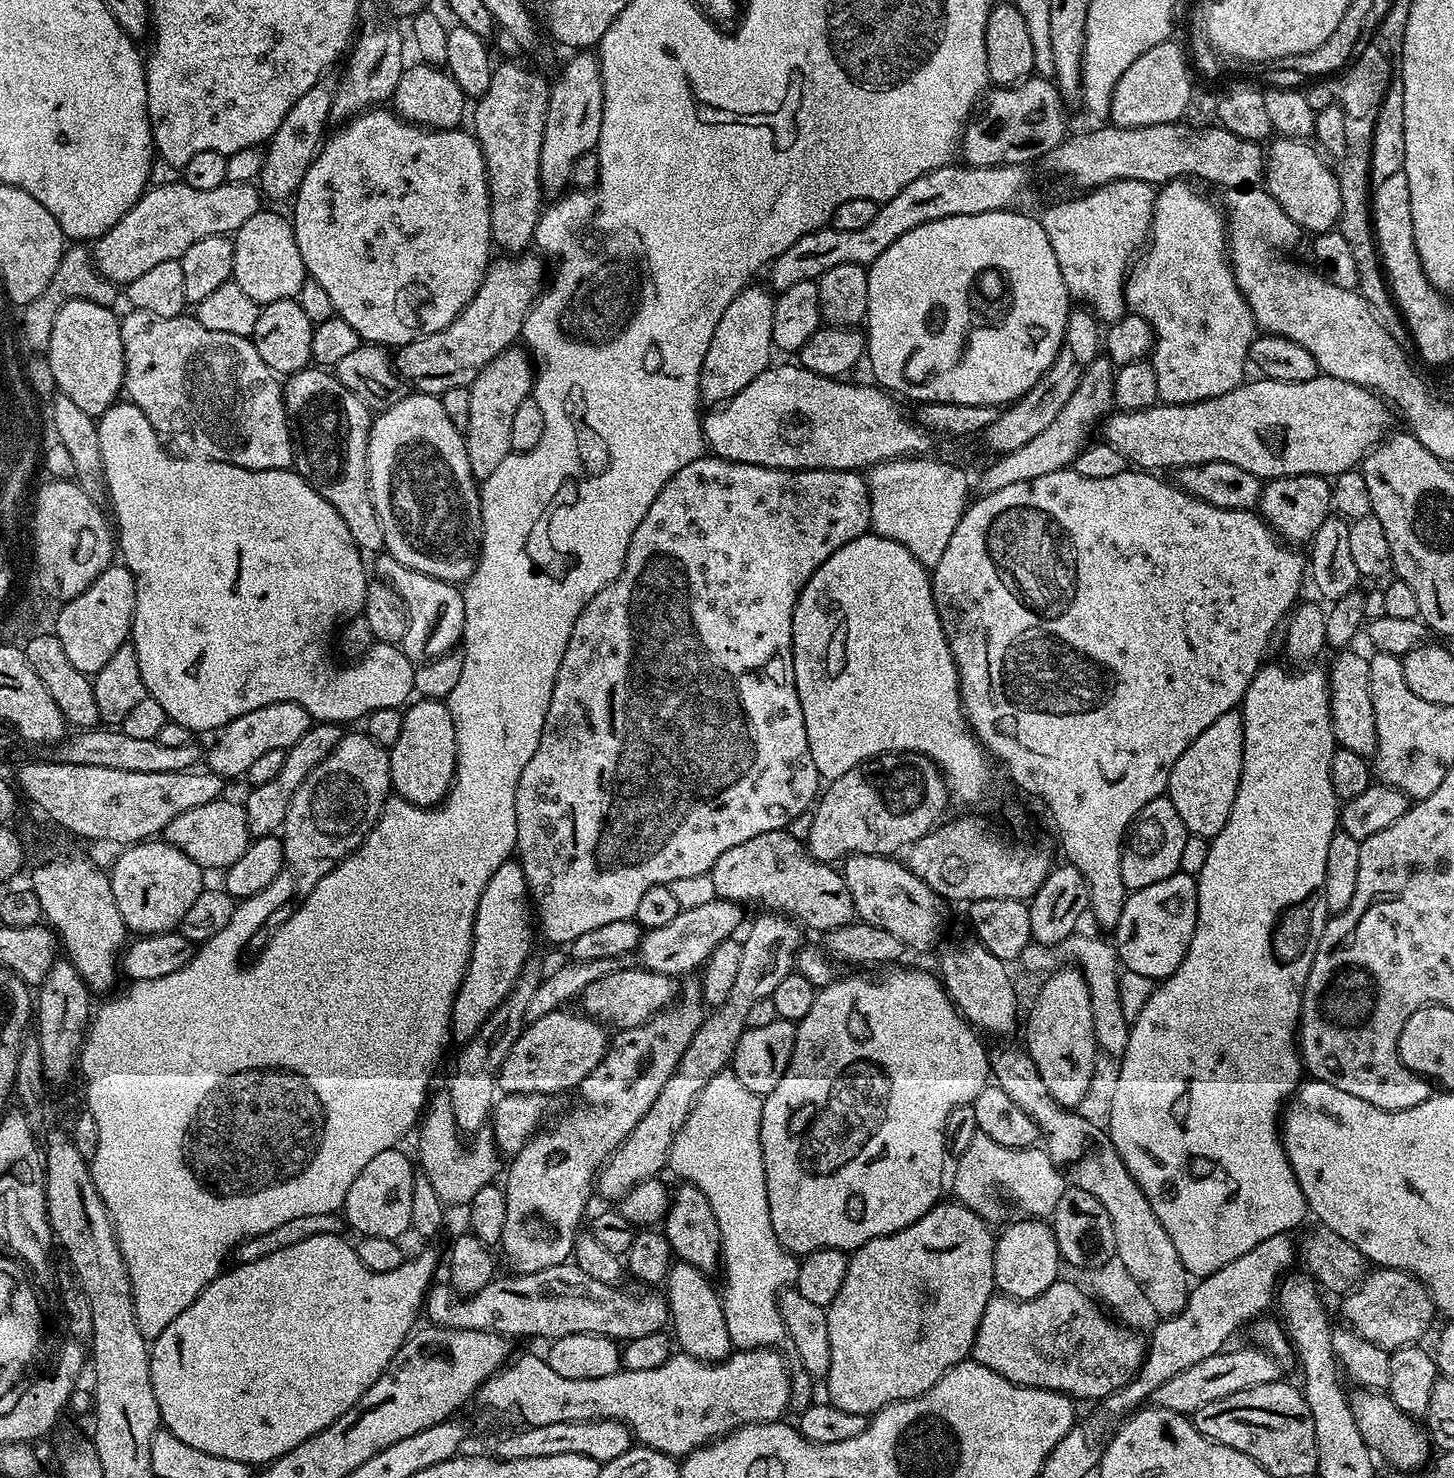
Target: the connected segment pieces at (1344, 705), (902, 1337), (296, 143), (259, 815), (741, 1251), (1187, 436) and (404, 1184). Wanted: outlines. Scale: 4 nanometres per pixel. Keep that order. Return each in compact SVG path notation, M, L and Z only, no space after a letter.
M1340 650L1332 660L1332 668L1328 672L1328 687L1332 706L1332 729L1339 747L1354 750L1354 754L1362 754L1365 758L1376 754L1376 719L1374 718L1374 702L1370 694L1369 657L1360 652Z
M951 1203L936 1204L922 1218L918 1218L913 1224L894 1234L867 1240L848 1261L846 1282L842 1290L838 1290L838 1298L834 1298L834 1302L826 1309L830 1330L830 1370L826 1377L826 1383L828 1383L826 1400L838 1410L846 1410L849 1417L875 1414L888 1404L895 1404L898 1400L912 1400L916 1396L921 1396L926 1390L934 1387L947 1374L948 1369L969 1359L976 1331L982 1322L982 1314L988 1303L992 1301L996 1288L996 1275L994 1274L996 1242L994 1232L988 1229L991 1228L989 1221L979 1216L978 1213L972 1212L964 1204Z
M321 82L315 84L282 118L282 126L267 141L266 151L264 152L264 165L258 177L258 187L265 197L272 200L284 200L293 195L296 189L300 187L302 178L308 172L308 167L318 155L318 149L325 139L326 131L324 127L330 124L332 115L332 94L334 88L330 83Z
M313 723L305 736L299 738L295 745L287 749L286 762L282 766L282 770L278 770L278 775L270 782L255 785L251 789L252 793L246 798L243 797L242 803L248 815L248 828L253 837L271 836L283 829L284 819L290 810L290 802L294 798L298 786L302 786L306 774L310 770L314 770L314 766L318 766L318 762L322 762L333 752L341 735L342 728L339 724Z
M730 1070L710 1078L672 1144L668 1168L676 1171L681 1181L698 1186L714 1210L720 1231L726 1330L730 1330L733 1349L788 1350L792 1339L782 1322L779 1299L785 1289L795 1285L800 1266L795 1255L781 1248L770 1222L760 1145L761 1103L761 1097L746 1090Z
M1317 374L1312 380L1306 382L1282 382L1281 380L1270 380L1267 378L1249 379L1247 382L1238 385L1234 390L1230 390L1221 396L1211 396L1208 400L1199 400L1193 404L1165 404L1157 402L1150 408L1143 408L1137 412L1125 412L1116 410L1103 421L1103 439L1109 444L1113 444L1118 450L1122 450L1133 465L1139 466L1144 470L1160 470L1156 468L1166 468L1168 466L1179 469L1190 464L1205 464L1206 462L1234 462L1234 466L1242 466L1242 470L1250 470L1250 474L1259 476L1265 481L1275 480L1278 476L1322 476L1325 478L1335 478L1340 472L1347 468L1356 468L1368 455L1370 449L1377 443L1378 437L1372 429L1372 400L1371 395L1348 397L1354 392L1353 385L1345 380L1339 380L1333 376Z
M399 1147L390 1150L382 1150L382 1154L375 1156L373 1161L354 1178L353 1185L346 1194L342 1215L350 1228L354 1228L360 1236L378 1236L380 1238L390 1238L399 1241L400 1235L404 1231L412 1228L412 1215L414 1214L414 1186L415 1178L418 1175L414 1167L414 1160L407 1156L406 1153L400 1152Z

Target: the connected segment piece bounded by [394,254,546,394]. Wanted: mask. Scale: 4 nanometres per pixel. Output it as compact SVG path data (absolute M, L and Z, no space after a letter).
M504 254L489 263L474 298L454 322L429 336L419 336L395 353L394 363L403 379L421 392L439 394L451 388L468 388L498 354L521 339L524 320L546 287L544 264L529 254Z

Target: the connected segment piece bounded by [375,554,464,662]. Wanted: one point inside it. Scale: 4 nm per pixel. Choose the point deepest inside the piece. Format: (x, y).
(436, 607)

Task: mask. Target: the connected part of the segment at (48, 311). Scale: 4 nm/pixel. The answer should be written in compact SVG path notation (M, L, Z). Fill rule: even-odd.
M80 242L65 247L62 262L58 270L54 270L54 278L48 283L44 293L34 298L29 304L23 305L24 340L30 347L47 349L50 342L50 330L54 330L54 318L67 300L92 300L95 304L107 305L113 303L112 299L116 296L117 285L111 279L101 275L93 253L89 249L87 252L84 248L87 247Z

